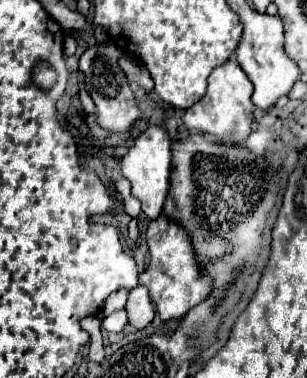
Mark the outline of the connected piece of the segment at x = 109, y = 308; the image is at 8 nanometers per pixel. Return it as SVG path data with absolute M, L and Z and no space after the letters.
M113 293L107 301L105 301L105 307L103 307L103 315L109 315L117 309L123 309L125 307L125 301L127 301L127 293Z

